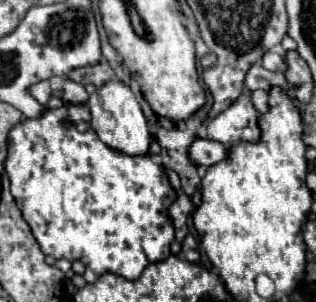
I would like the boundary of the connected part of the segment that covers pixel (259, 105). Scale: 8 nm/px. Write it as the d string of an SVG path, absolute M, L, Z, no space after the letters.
M258 89L250 97L252 97L252 103L254 103L254 107L256 107L258 113L266 113L268 111L268 95L266 95L266 91Z

